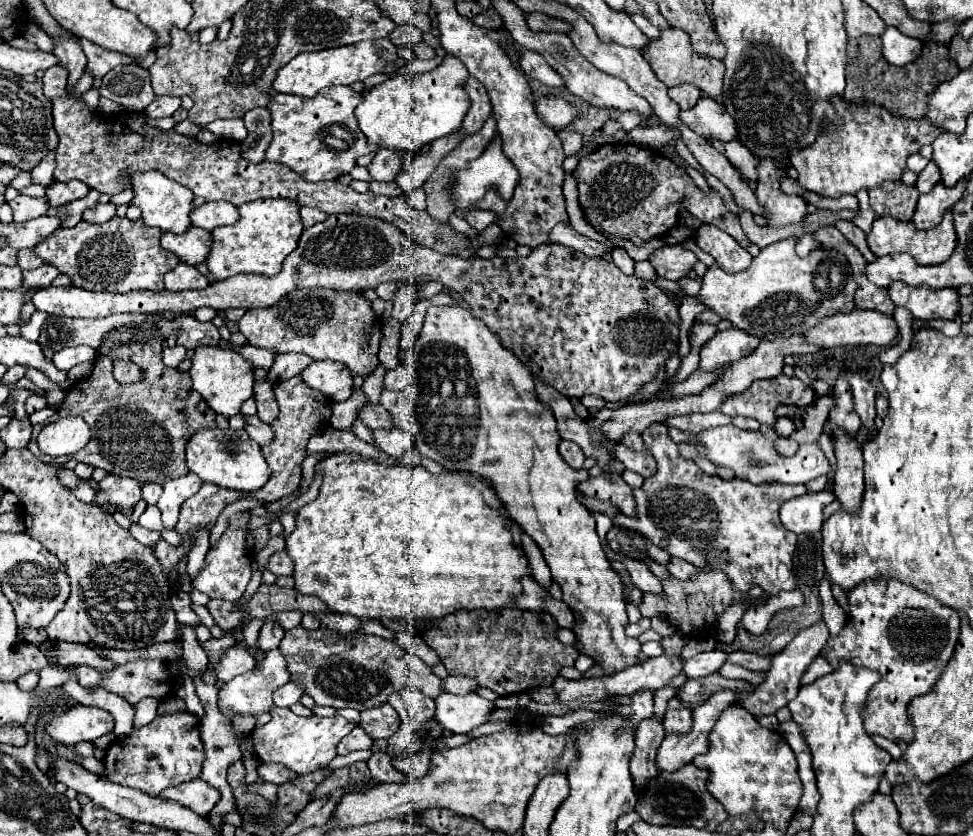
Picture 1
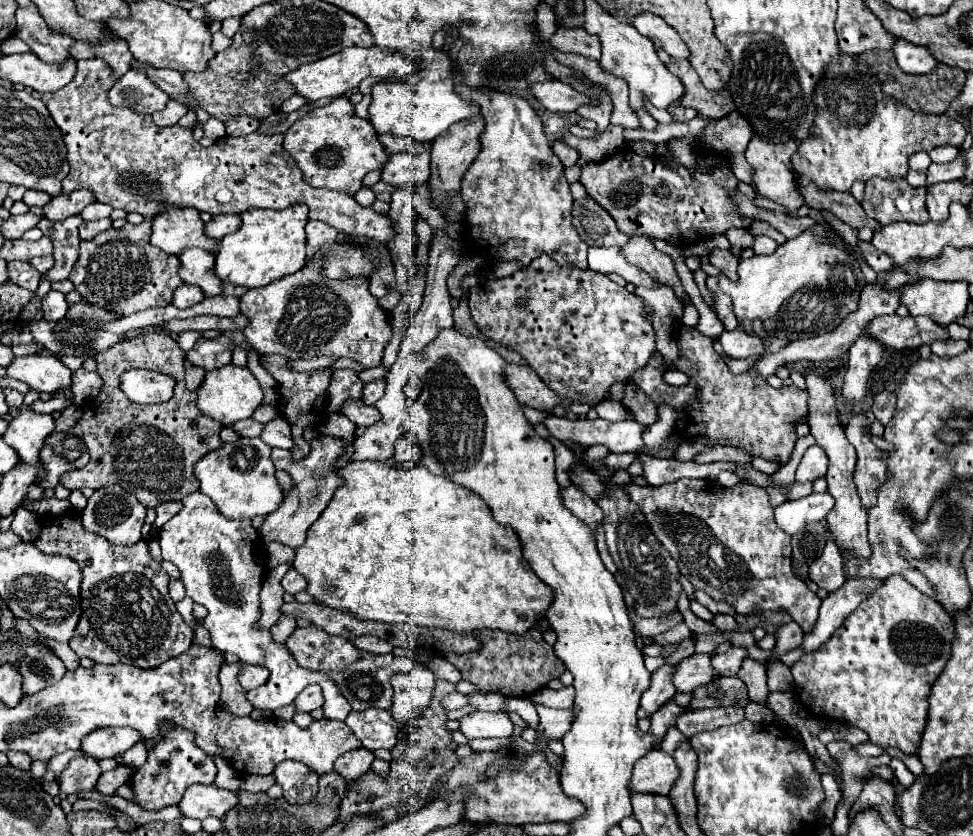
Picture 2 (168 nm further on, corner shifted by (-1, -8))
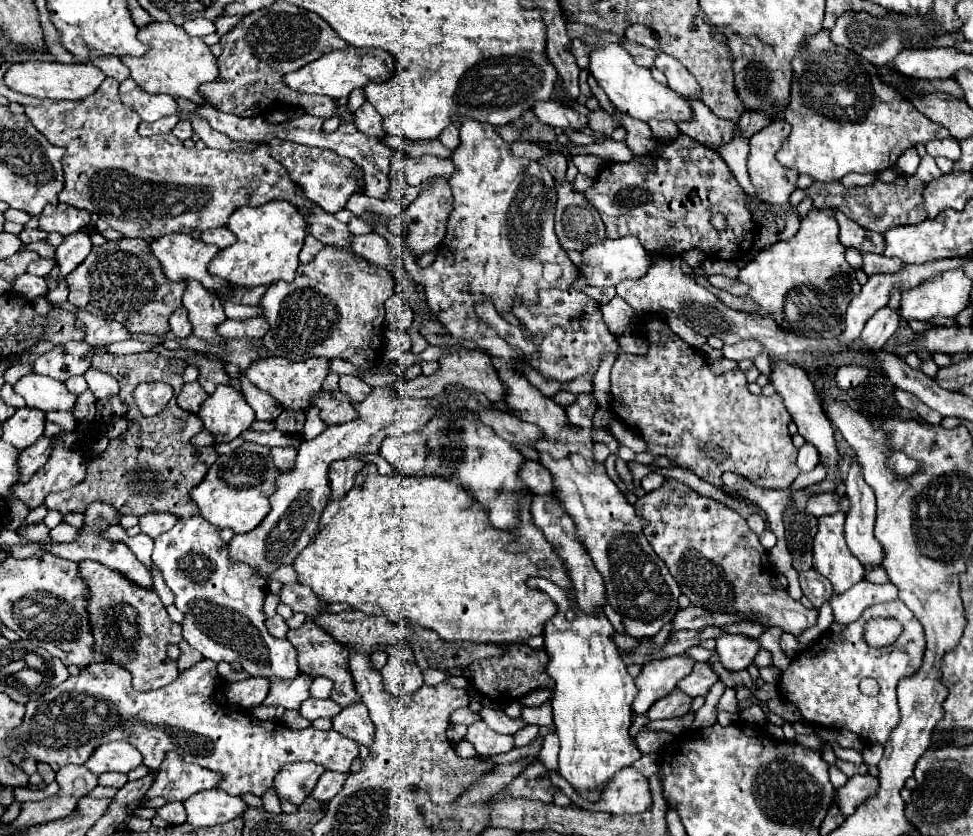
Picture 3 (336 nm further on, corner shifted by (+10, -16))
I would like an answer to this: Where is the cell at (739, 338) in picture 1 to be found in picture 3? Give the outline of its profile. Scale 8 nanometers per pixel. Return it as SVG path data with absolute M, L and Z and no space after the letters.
M740 340L738 344L732 344L732 346L724 346L722 348L724 356L730 358L730 360L746 360L746 358L754 358L758 354L762 354L762 344L758 344L758 340Z

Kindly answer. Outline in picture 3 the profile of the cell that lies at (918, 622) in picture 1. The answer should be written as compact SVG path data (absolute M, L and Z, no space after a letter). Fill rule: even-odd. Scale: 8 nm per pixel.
M902 600L876 604L866 608L866 612L862 612L856 622L848 624L842 634L826 632L816 644L796 656L790 662L788 670L782 674L778 688L780 694L800 710L804 720L832 730L850 730L868 742L884 744L888 734L900 720L900 710L896 704L896 684L898 680L912 676L920 668L924 660L924 648L926 640L922 624L914 618L914 614ZM880 616L900 620L904 632L892 646L870 648L862 636L864 624L870 618ZM862 678L874 678L880 684L880 694L874 698L860 694L858 682Z

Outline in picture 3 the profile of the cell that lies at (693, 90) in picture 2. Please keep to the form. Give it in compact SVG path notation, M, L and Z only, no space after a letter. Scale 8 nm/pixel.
M690 102L692 110L694 110L694 118L690 122L682 122L678 124L680 132L690 136L692 140L704 144L706 148L716 150L718 146L730 142L734 138L734 130L736 124L730 120L722 120L718 118L706 104L702 102Z

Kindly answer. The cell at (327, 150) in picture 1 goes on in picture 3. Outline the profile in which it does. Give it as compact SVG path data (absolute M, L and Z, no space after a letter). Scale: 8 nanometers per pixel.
M278 138L270 140L268 146L270 146L270 154L274 156L274 160L280 162L288 170L290 180L302 186L306 198L310 198L316 206L324 208L330 214L336 214L338 210L342 210L348 198L358 188L358 176L362 176L362 168L354 164L352 160L338 156L332 150L310 148L310 146L302 146L294 142L282 142Z

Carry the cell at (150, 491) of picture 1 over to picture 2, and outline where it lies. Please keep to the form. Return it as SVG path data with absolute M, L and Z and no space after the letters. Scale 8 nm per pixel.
M161 502L161 504L155 508L155 512L157 512L155 526L161 528L161 526L169 520L169 516L175 516L175 512L179 512L179 510L181 510L181 502Z

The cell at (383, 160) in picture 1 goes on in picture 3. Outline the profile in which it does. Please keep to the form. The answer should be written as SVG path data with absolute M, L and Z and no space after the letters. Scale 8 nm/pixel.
M394 152L390 158L389 175L396 177L397 170L402 170L402 176L410 186L418 186L426 182L428 178L448 178L456 172L450 158L438 158L438 156L420 156L420 158L409 158L400 152Z

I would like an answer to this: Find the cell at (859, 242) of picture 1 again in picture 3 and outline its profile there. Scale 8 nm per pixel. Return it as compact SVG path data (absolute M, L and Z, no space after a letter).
M862 254L864 258L864 272L868 276L872 274L894 274L898 272L902 264L902 260L894 260L894 258L886 258L882 254Z

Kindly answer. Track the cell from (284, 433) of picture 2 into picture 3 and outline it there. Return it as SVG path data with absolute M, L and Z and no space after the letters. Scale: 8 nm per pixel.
M288 446L288 448L272 448L272 460L278 468L282 470L290 470L294 468L294 460L296 460L296 448Z

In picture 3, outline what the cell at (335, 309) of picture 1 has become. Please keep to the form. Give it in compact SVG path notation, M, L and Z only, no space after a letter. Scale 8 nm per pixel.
M324 246L312 264L298 268L294 282L276 282L262 296L260 306L270 324L264 336L266 350L292 362L324 356L350 360L356 368L370 368L382 346L384 304L394 288L396 280L388 270L354 252Z

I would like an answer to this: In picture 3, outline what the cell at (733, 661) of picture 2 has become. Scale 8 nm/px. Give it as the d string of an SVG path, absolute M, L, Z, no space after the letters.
M722 634L718 638L718 656L724 668L736 672L744 670L752 664L754 656L760 650L760 642L746 638L746 636L732 636L732 634Z

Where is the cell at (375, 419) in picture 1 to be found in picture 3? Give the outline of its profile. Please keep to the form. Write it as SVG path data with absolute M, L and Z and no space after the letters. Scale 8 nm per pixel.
M320 390L310 400L310 406L316 406L320 410L320 418L326 424L342 424L356 418L356 410L350 404L350 398L340 390L334 390L334 392Z

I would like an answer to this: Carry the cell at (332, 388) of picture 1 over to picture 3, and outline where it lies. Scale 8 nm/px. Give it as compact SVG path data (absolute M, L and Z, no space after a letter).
M340 376L340 390L346 392L352 402L360 402L372 392L372 388L362 378L356 376Z

